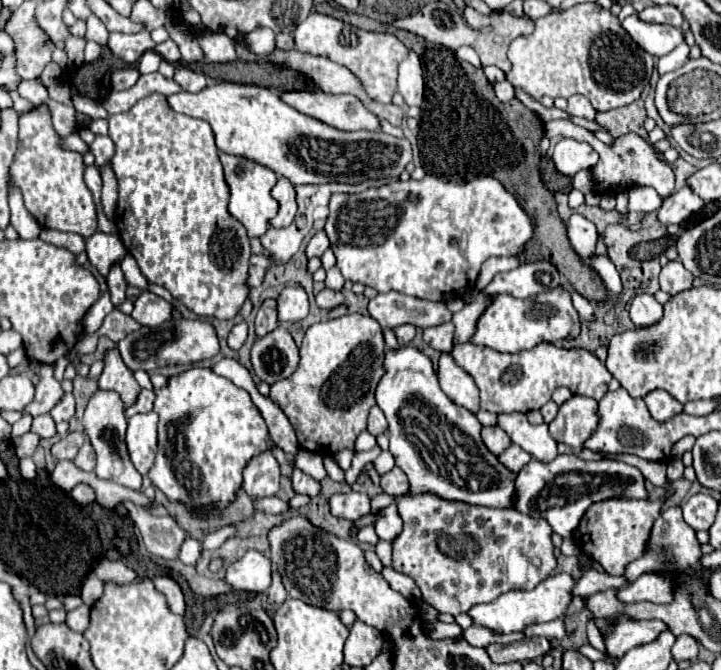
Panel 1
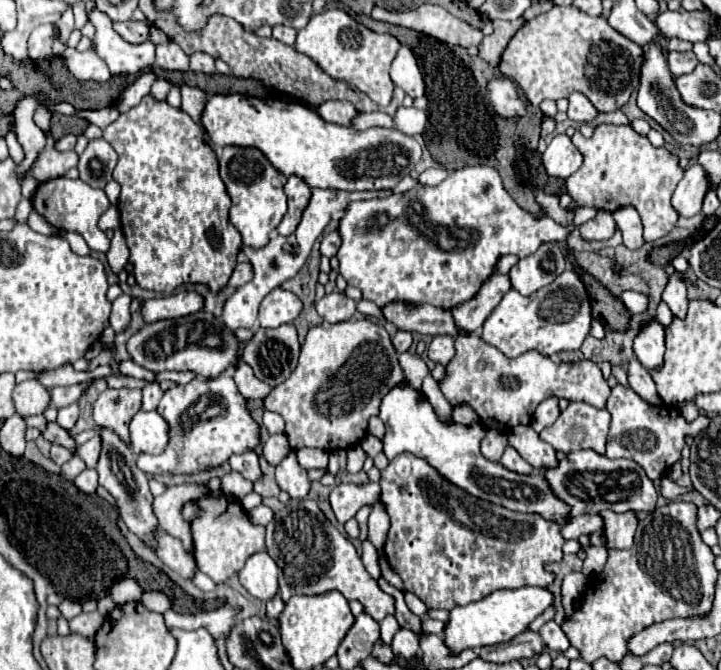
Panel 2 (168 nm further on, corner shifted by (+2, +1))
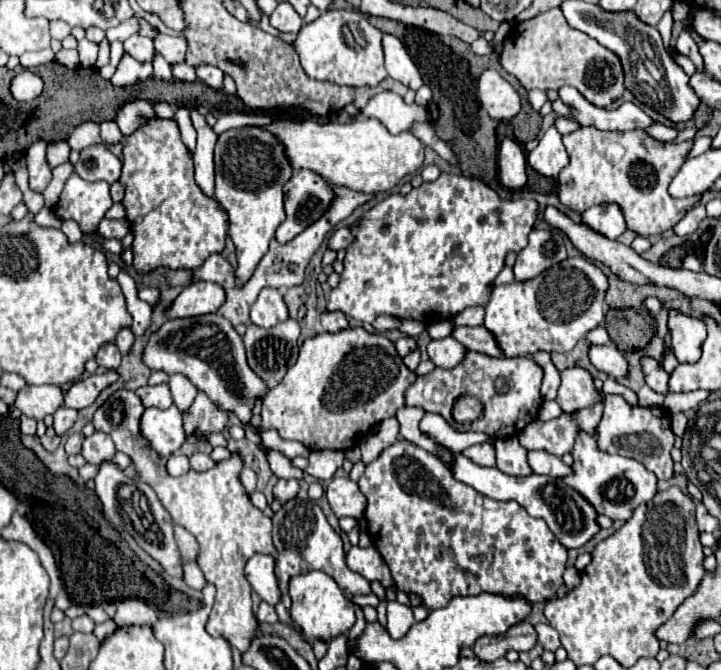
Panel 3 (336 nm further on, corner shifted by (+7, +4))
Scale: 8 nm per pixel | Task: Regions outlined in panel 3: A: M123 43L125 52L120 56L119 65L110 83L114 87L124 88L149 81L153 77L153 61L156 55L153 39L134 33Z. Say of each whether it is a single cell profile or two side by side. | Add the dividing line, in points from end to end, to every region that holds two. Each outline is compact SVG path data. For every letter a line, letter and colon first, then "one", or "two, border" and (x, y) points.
A: two, border (124, 52), (140, 62), (147, 61), (152, 63)

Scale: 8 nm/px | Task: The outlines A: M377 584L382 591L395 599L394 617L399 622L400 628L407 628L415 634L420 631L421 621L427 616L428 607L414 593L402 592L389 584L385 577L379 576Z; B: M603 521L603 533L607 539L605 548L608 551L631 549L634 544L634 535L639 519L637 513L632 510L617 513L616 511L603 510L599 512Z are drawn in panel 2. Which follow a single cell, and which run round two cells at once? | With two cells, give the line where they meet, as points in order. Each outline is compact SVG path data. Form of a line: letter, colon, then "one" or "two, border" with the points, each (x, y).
A: two, border (404, 592), (402, 596), (406, 606), (421, 620)
B: one

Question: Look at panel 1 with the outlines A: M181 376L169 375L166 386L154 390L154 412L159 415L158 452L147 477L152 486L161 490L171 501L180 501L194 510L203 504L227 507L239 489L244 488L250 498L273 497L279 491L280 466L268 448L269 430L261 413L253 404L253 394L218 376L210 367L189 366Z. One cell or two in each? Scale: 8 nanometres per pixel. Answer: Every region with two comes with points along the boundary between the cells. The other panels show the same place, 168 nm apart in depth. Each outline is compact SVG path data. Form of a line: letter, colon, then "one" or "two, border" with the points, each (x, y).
A: two, border (268, 449), (258, 453), (244, 466), (242, 469), (242, 487)

